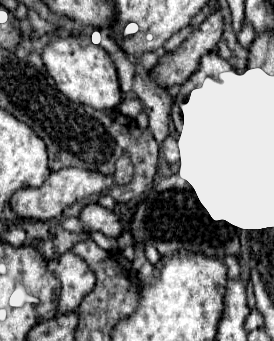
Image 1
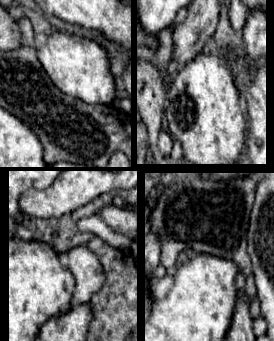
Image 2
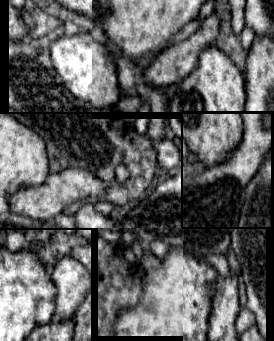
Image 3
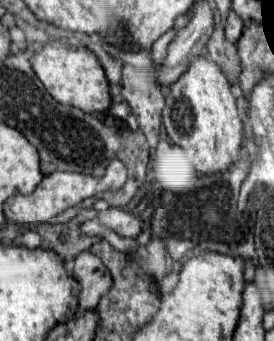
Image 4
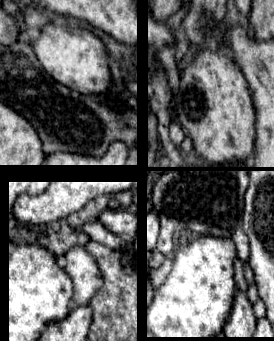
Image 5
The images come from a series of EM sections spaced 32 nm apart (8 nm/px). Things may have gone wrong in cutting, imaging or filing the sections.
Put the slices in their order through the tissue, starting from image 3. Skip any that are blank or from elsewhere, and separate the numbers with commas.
3, 1, 4, 2, 5

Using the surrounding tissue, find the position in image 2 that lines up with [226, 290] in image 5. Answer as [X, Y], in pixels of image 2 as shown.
[227, 309]

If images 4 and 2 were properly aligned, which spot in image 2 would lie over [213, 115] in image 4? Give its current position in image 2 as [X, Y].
[214, 108]

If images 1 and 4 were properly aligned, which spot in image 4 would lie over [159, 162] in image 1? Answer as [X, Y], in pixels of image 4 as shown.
[150, 164]

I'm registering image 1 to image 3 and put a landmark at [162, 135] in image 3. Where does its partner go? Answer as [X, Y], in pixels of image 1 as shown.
[164, 130]

